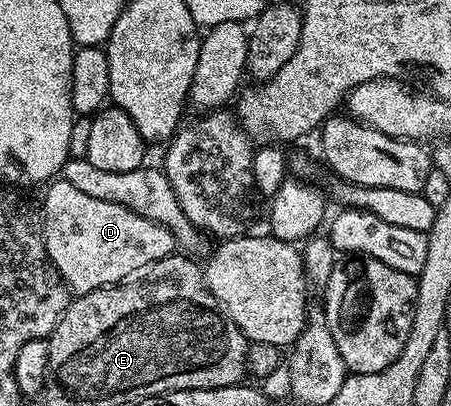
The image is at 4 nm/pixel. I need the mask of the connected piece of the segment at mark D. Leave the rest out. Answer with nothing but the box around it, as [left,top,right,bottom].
[41,180,174,295]

